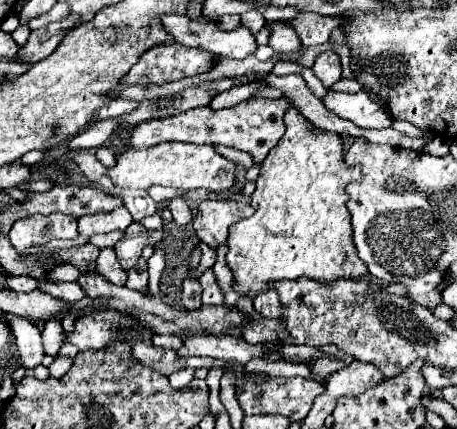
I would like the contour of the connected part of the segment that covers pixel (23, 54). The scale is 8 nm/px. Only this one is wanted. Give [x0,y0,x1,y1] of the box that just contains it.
[16,16,76,64]

